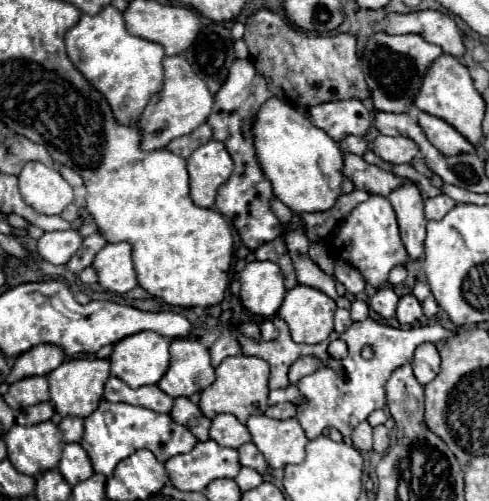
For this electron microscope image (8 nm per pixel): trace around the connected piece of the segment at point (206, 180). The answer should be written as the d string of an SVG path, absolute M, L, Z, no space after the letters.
M209 140L189 156L187 172L193 202L203 208L213 208L217 188L225 184L233 172L233 160L225 144Z

